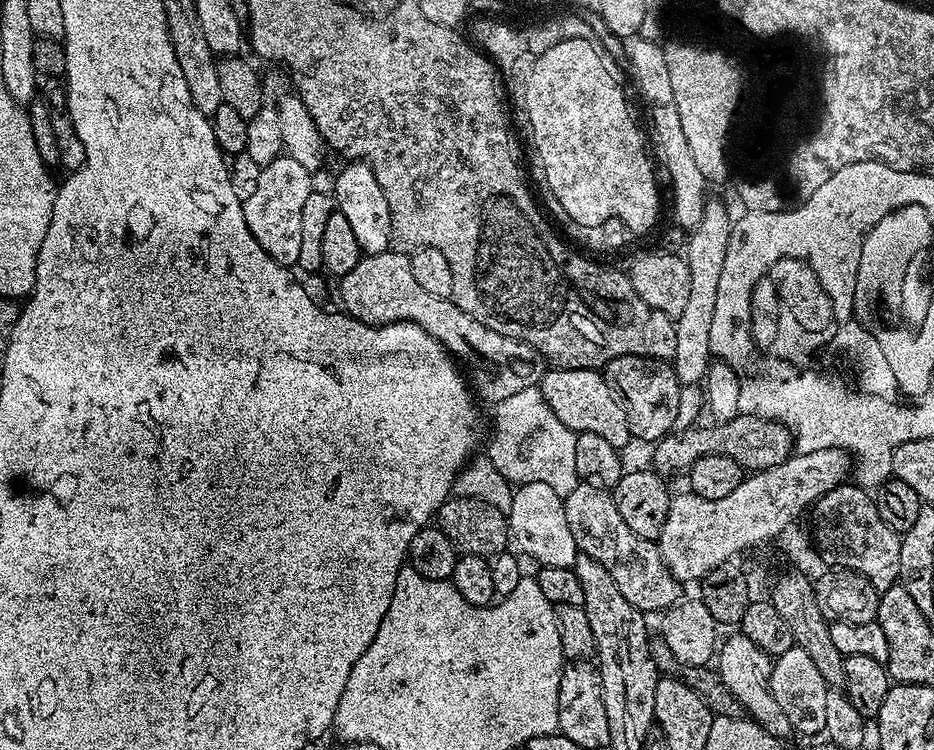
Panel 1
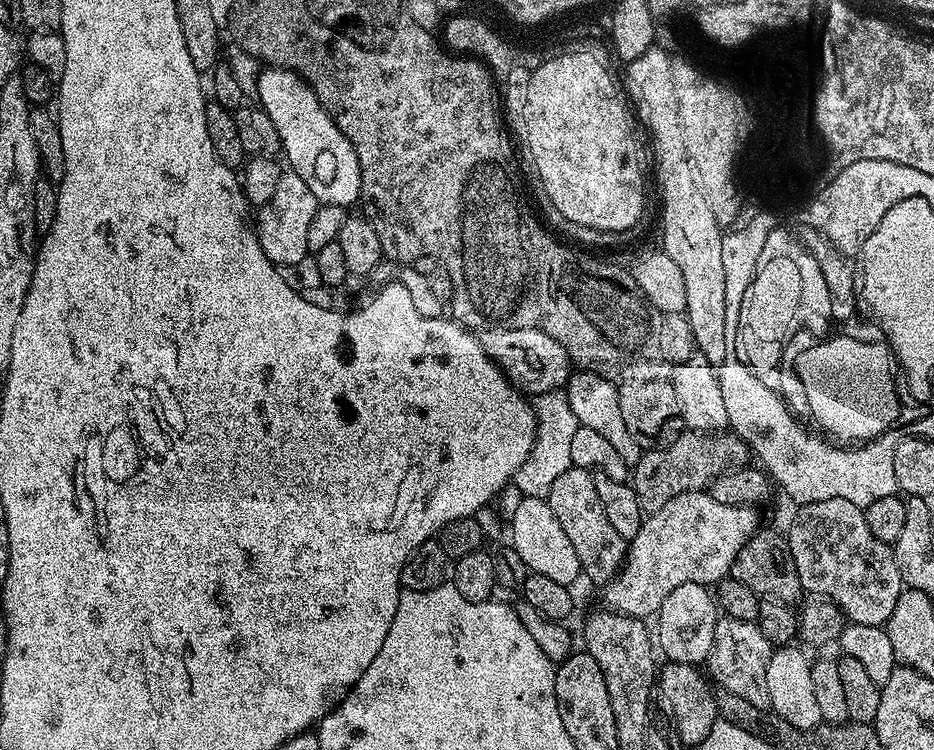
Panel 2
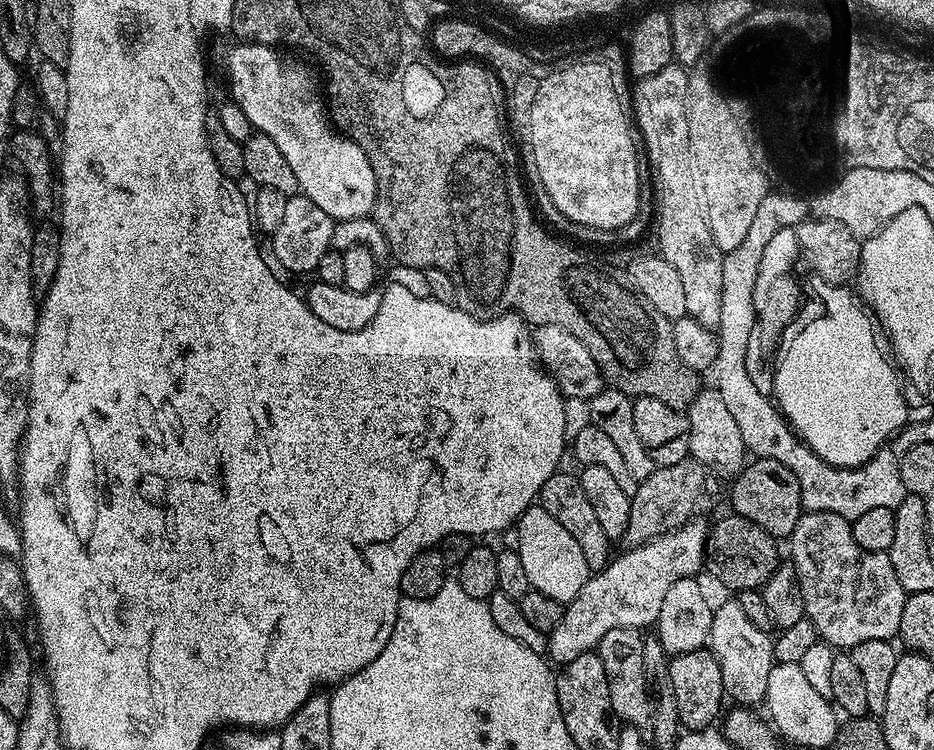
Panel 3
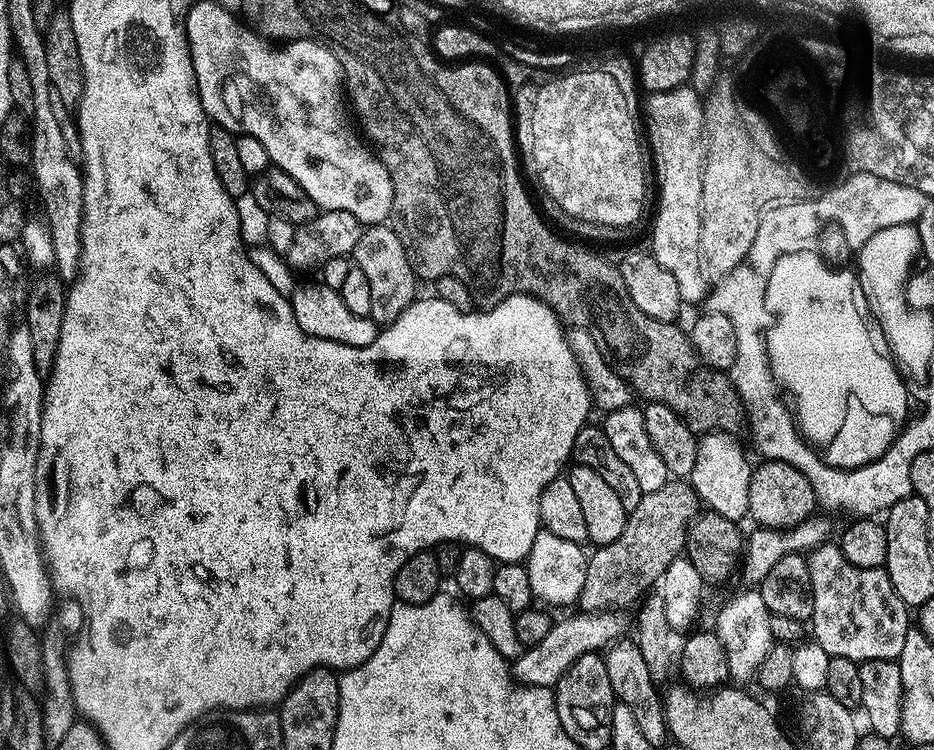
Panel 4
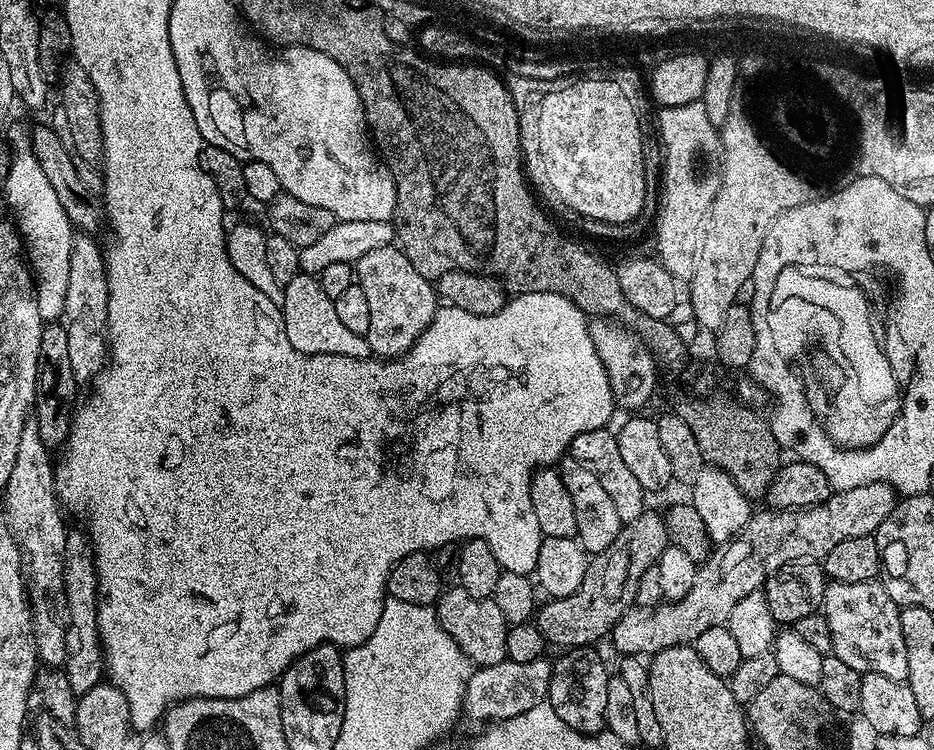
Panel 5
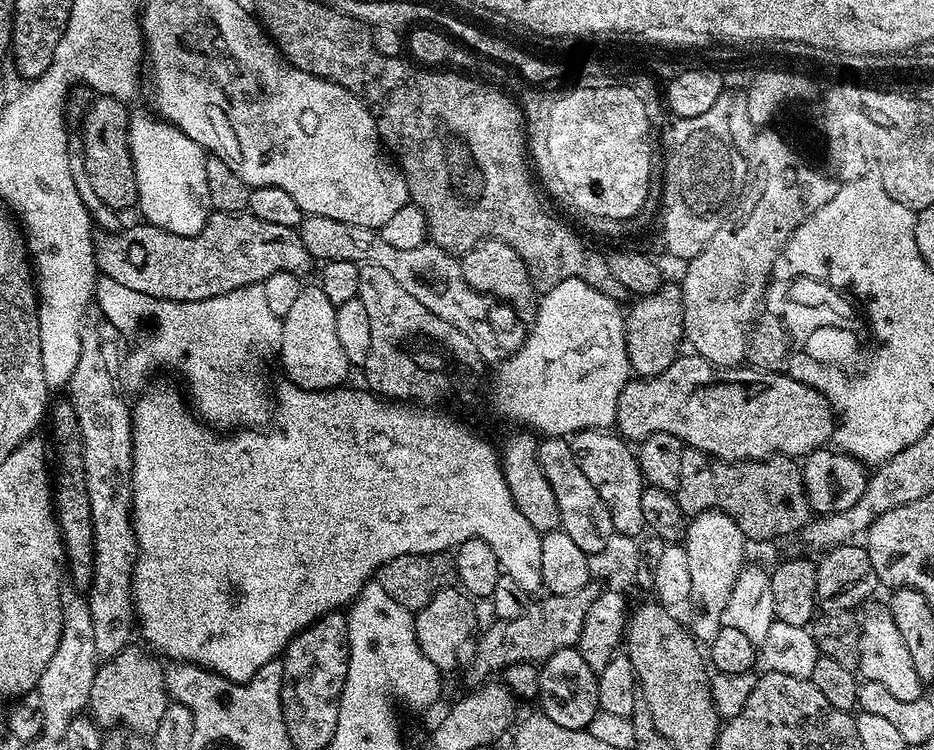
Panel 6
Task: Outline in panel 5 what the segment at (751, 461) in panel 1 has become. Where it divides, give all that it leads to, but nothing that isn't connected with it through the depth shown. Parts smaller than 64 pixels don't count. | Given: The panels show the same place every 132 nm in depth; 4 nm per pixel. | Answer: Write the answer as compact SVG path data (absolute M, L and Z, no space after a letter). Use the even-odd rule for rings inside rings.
M645 510L638 518L634 518L634 522L623 525L618 538L614 538L614 542L610 542L610 546L606 546L606 550L595 553L589 559L588 569L582 578L582 586L578 586L578 590L574 590L574 594L558 596L549 599L547 601L549 604L541 603L539 605L534 616L534 623L540 629L540 633L544 635L545 641L549 645L557 644L560 650L571 650L595 645L597 643L595 640L600 640L603 636L605 639L622 614L633 607L642 574L646 574L648 568L656 567L657 560L667 547L669 547L668 535L664 517L659 511Z

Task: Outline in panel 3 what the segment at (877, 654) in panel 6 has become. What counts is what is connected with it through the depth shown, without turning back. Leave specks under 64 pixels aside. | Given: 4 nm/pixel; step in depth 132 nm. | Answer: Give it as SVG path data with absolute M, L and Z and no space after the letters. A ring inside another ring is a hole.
M805 511L798 518L798 526L794 526L790 537L792 543L792 556L790 563L796 568L796 576L800 579L800 589L804 599L804 614L807 620L816 627L816 635L823 643L831 644L836 650L850 650L858 646L860 642L878 642L879 640L892 640L899 633L900 623L902 622L902 610L906 593L902 582L898 582L898 574L894 574L894 566L890 562L887 552L867 552L858 542L852 533L852 525L849 517L839 516L836 512L810 512Z

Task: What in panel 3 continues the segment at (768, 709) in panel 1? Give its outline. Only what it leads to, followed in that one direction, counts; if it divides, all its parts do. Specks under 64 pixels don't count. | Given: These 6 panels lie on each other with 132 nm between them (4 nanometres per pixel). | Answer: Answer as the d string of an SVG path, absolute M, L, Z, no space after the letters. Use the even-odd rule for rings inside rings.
M735 599L728 600L721 608L717 607L712 614L712 635L710 650L714 658L718 658L718 670L722 670L722 686L725 697L740 706L757 706L765 703L764 695L770 682L770 670L774 663L774 640L769 633L758 630L750 618L746 618L746 610Z

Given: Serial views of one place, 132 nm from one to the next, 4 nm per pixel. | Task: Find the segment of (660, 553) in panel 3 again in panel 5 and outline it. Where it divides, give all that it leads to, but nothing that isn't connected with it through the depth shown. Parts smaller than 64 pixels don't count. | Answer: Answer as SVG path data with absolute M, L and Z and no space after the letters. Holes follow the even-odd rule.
M541 658L534 662L514 662L507 659L494 666L477 667L468 679L464 695L465 717L469 716L479 726L498 720L518 718L518 714L526 714L526 710L534 710L534 706L545 703L550 690L553 661Z

